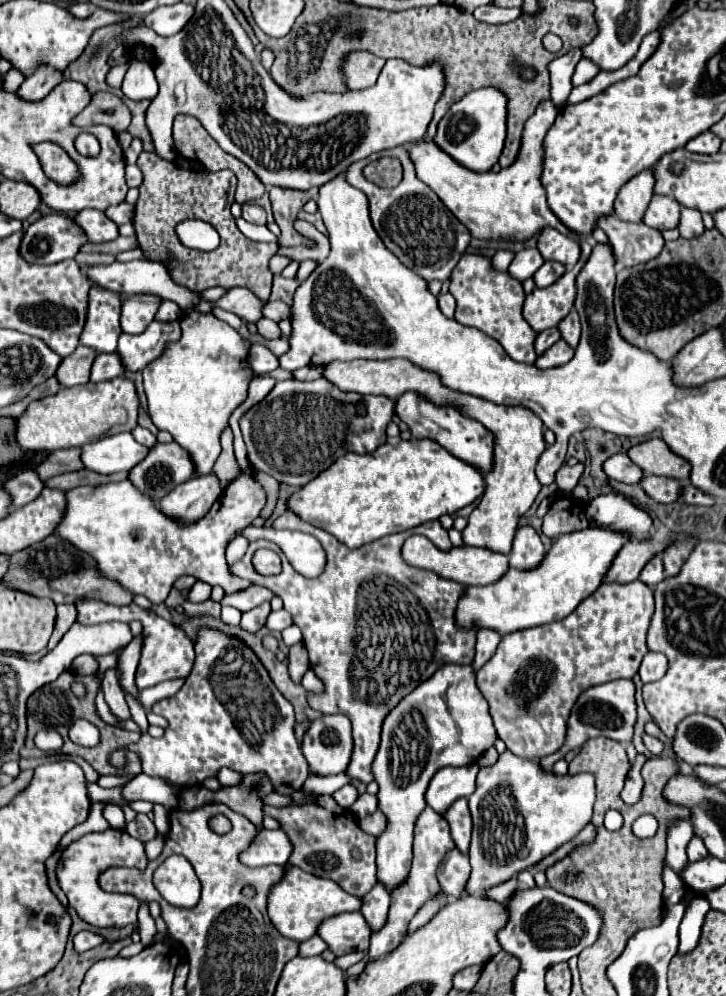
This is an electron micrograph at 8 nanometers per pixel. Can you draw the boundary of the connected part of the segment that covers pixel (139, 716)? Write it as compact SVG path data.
M126 694L126 700L128 700L128 706L130 706L130 714L132 714L132 720L138 724L138 728L140 728L140 732L142 734L146 734L148 732L148 720L146 720L146 710L132 698L132 696L128 696Z

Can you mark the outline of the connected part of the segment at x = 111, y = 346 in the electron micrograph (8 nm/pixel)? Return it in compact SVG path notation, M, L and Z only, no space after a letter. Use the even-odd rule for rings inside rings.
M90 288L90 306L80 344L90 346L98 352L114 352L120 336L120 306L122 300L116 292Z

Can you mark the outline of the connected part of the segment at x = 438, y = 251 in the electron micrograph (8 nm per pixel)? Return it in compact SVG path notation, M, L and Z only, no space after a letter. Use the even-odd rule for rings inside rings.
M402 146L374 153L364 160L355 162L346 171L346 180L354 188L366 192L370 200L370 218L378 236L382 238L386 248L400 258L404 266L408 266L428 282L430 280L446 282L450 278L450 272L458 264L460 256L466 252L472 236L466 230L466 226L462 226L456 220L456 216L440 202L440 198L424 182L416 178L414 164L410 162L408 152ZM387 155L396 157L402 162L404 178L396 188L380 190L376 184L364 178L363 169L375 161L374 158L379 159Z

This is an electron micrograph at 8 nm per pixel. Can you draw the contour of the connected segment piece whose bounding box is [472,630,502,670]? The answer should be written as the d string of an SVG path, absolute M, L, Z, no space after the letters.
M480 630L480 632L478 632L476 658L474 658L474 662L472 662L472 666L474 666L476 670L480 670L480 666L484 666L484 664L492 658L492 654L494 654L494 650L496 650L496 646L498 646L500 640L502 640L502 638L500 638L500 634L496 634L496 630Z

